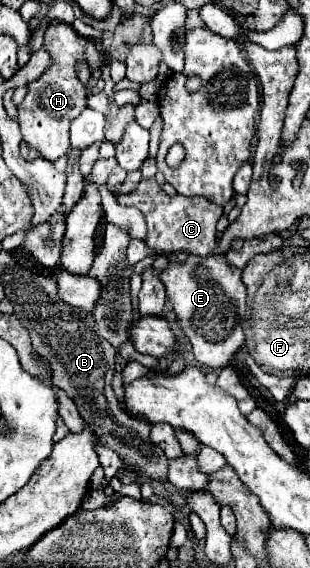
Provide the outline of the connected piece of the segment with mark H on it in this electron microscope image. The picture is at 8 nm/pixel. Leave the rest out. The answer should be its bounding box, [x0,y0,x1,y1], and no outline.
[17,23,87,161]

